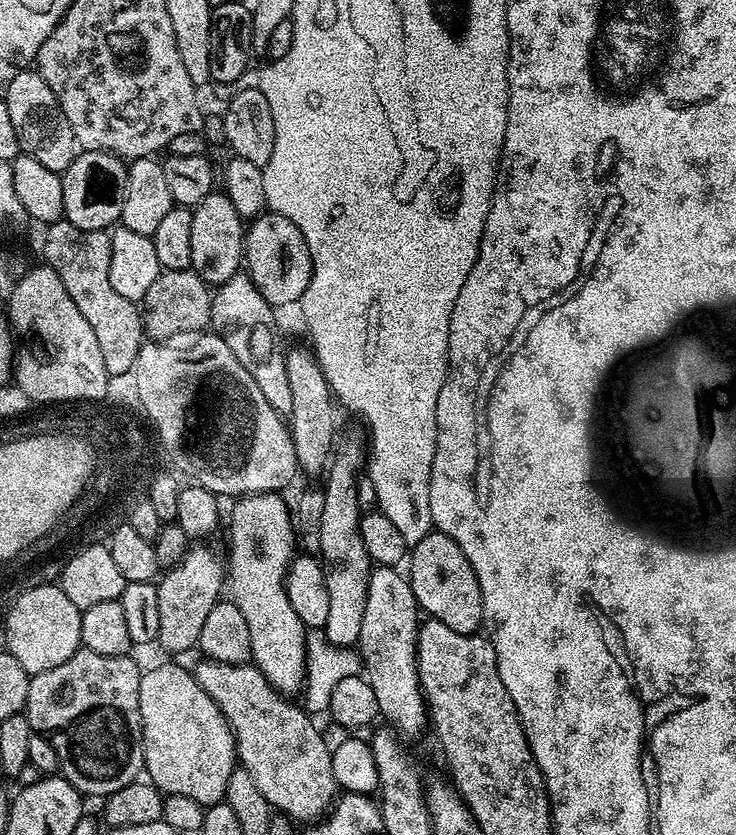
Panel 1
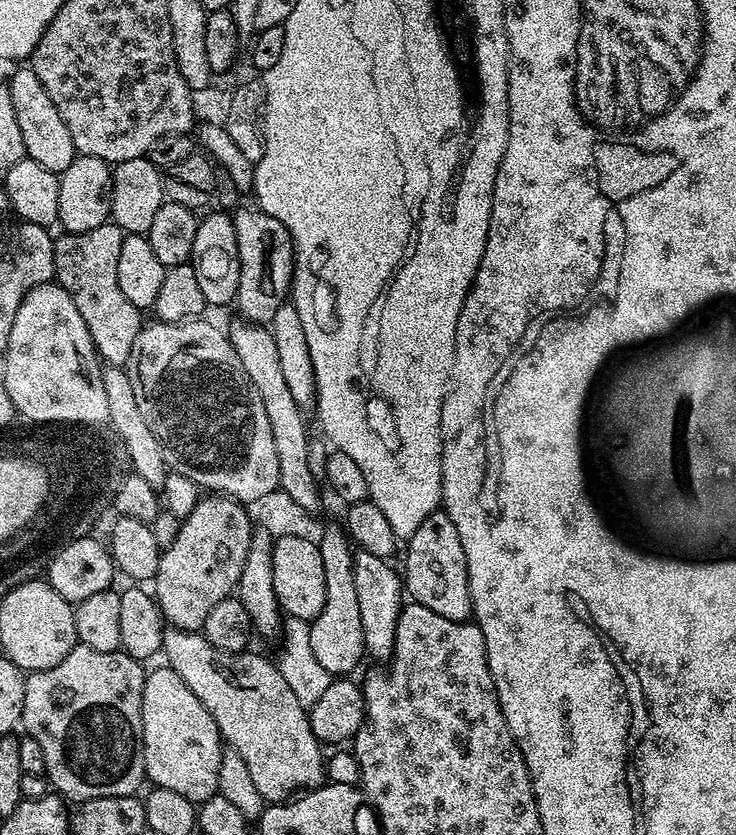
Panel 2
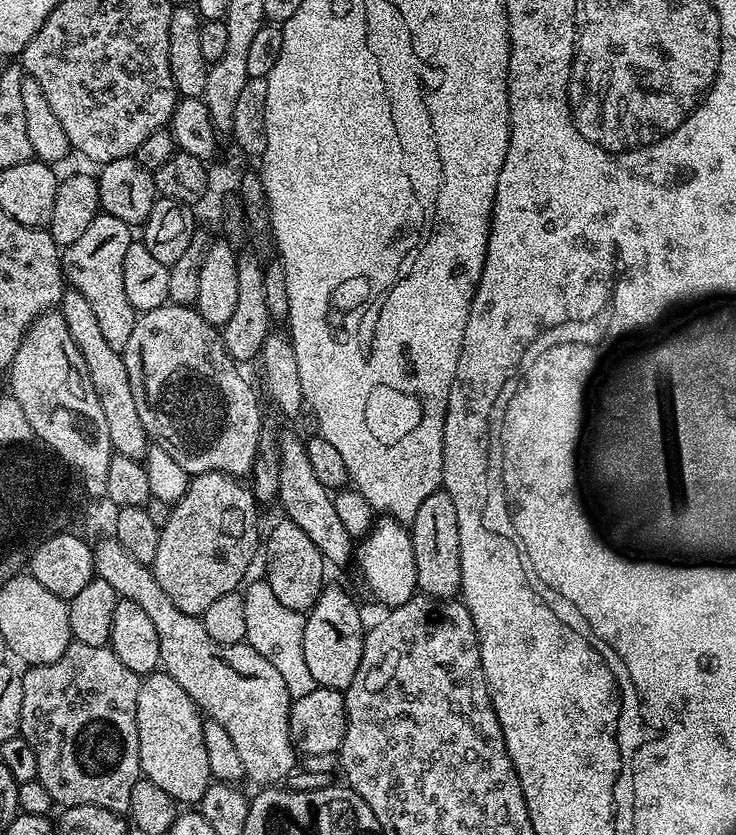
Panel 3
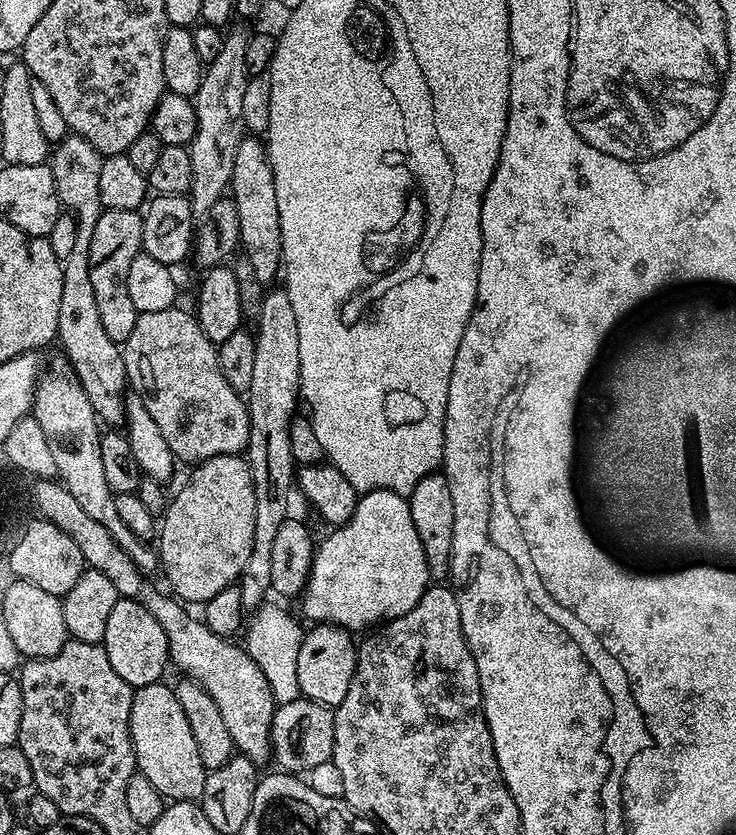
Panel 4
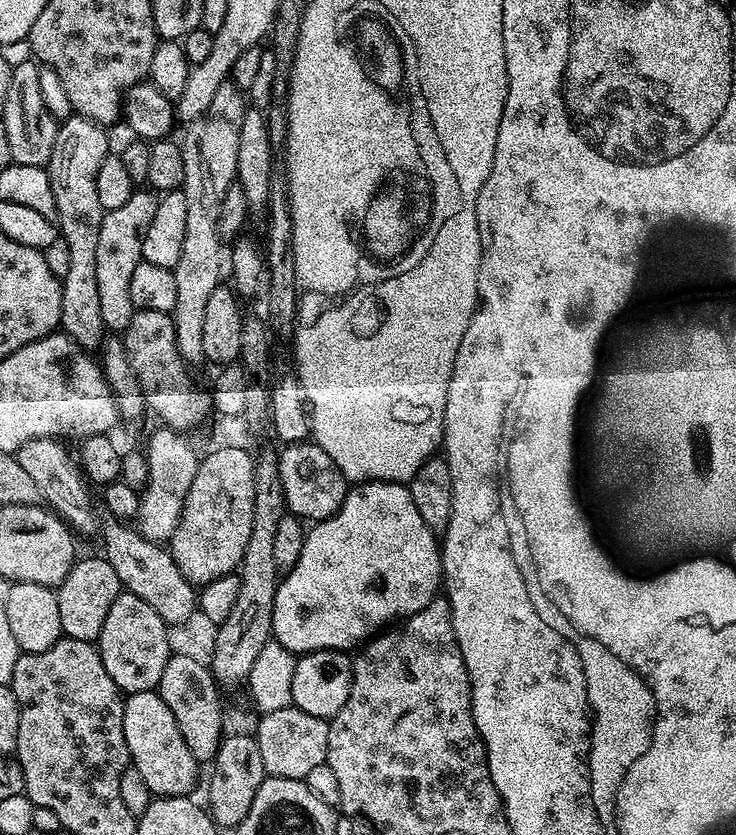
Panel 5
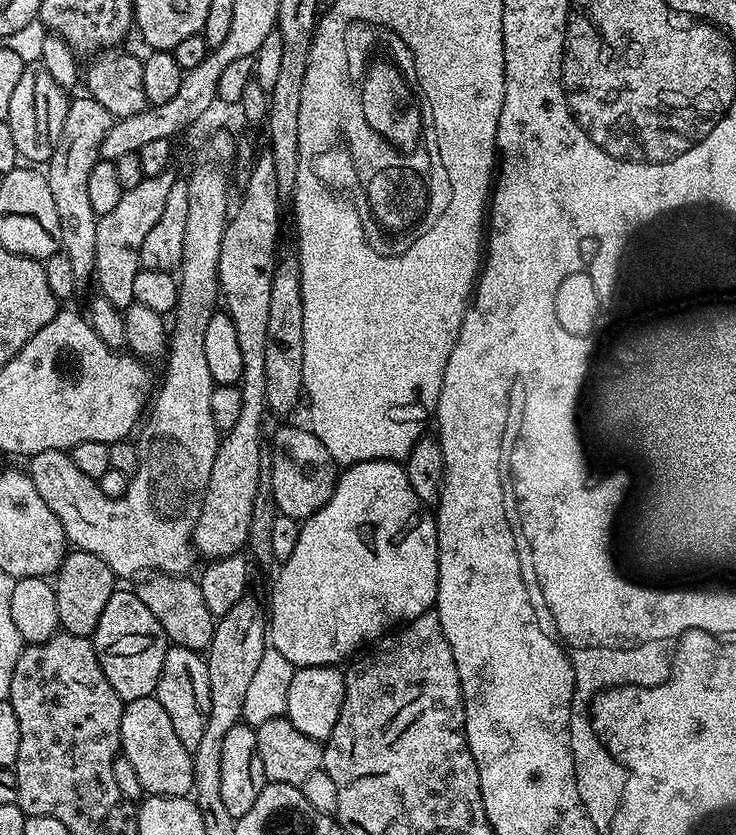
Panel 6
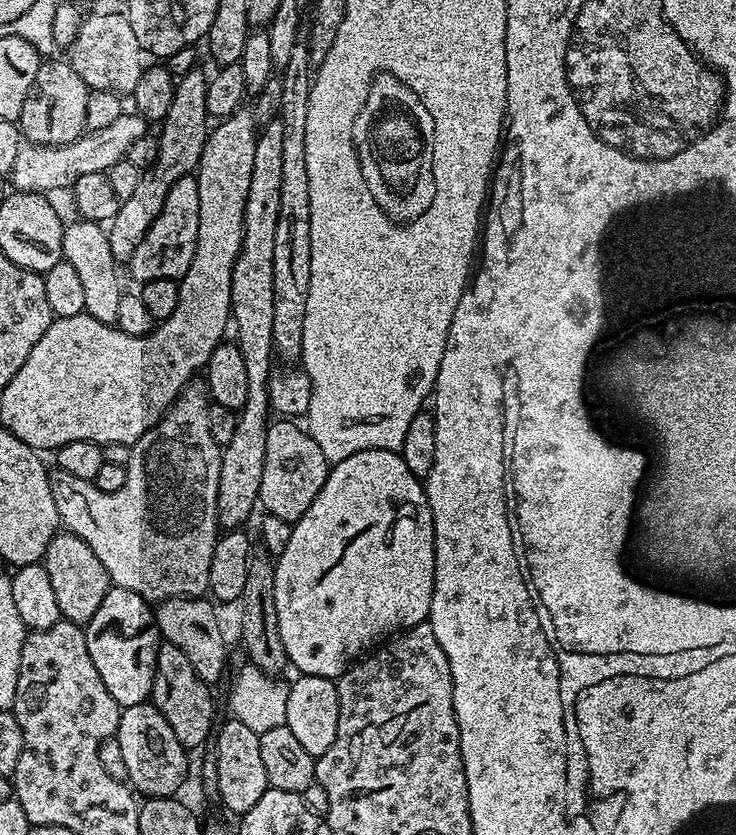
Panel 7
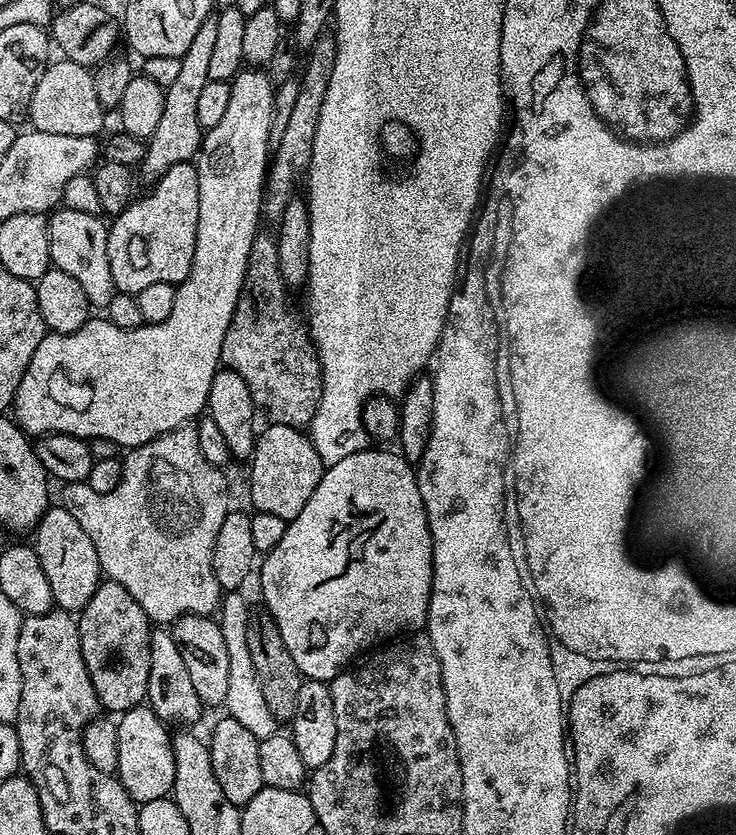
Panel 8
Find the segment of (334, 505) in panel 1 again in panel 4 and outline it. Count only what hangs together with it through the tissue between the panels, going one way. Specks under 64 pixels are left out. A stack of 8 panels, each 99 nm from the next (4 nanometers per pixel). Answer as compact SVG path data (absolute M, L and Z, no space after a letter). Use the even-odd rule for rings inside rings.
M318 624L304 632L304 640L298 650L298 686L303 699L324 704L335 709L346 698L356 669L358 644L353 633L334 624Z

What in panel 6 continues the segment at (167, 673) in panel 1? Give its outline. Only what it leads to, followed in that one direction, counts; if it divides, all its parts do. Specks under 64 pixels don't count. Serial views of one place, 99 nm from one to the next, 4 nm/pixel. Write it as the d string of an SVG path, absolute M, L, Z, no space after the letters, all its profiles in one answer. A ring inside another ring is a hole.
M155 695L125 703L120 747L130 766L134 766L138 782L142 782L145 793L153 796L188 796L192 792L192 753L182 746L170 717L166 715L166 710L162 710L162 702L158 702Z

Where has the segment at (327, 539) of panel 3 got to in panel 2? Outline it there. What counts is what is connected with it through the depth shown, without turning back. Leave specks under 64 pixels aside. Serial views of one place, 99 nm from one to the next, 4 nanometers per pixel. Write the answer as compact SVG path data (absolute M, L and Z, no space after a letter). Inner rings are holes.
M243 318L227 329L228 341L234 346L234 354L238 354L238 362L242 362L242 370L246 370L246 378L254 382L254 390L258 390L258 398L262 398L262 406L266 406L266 418L270 422L270 434L274 434L274 451L278 453L279 489L290 494L302 510L315 513L320 504L320 488L317 477L311 472L314 455L308 449L308 428L304 425L301 405L294 402L290 395L290 386L286 386L286 378L278 363L278 350L274 346L271 331L265 325L253 324ZM353 551L354 590L358 594L358 610L362 613L364 651L376 660L391 661L394 638L398 630L400 611L406 603L406 589L401 573L391 568L391 563L374 558L374 554Z

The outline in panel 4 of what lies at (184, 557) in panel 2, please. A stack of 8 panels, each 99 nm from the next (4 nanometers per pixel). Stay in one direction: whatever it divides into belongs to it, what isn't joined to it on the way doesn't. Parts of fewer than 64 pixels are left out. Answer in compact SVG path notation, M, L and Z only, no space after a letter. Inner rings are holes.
M243 455L215 456L199 461L188 476L188 481L167 501L158 528L158 564L164 568L167 587L175 599L185 605L203 606L221 590L233 587L239 581L246 561L250 559L250 546L254 546L254 482L252 471Z

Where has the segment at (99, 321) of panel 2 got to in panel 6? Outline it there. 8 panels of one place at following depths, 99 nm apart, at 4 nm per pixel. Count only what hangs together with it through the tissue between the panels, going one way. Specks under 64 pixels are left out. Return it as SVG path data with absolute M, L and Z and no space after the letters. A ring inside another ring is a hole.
M169 170L157 176L145 176L134 190L124 190L122 198L118 198L118 206L110 210L110 214L99 217L98 242L94 242L96 255L96 274L94 284L99 295L105 296L114 307L121 310L129 308L134 302L134 278L140 273L140 251L142 242L146 242L146 234L162 218L162 210L166 210L166 198L170 198L170 186L178 182L175 171Z

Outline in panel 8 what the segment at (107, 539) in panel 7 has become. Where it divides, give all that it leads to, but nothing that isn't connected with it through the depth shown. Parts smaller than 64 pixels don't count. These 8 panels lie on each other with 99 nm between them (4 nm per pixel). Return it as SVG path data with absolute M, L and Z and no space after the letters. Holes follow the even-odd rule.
M192 426L175 428L142 446L131 449L123 457L122 463L124 466L122 482L118 482L118 486L114 490L110 490L110 494L98 494L94 490L90 490L87 482L65 484L59 489L61 491L60 500L58 500L59 507L74 514L78 526L82 526L82 530L86 530L86 534L90 537L90 542L94 542L94 550L98 550L101 573L107 579L113 580L118 586L125 588L130 594L130 598L134 598L134 602L138 602L138 606L142 606L142 610L148 615L149 621L153 625L171 626L183 616L212 616L222 603L222 590L218 586L218 578L214 578L212 559L214 558L214 538L218 538L218 530L222 527L222 518L226 518L226 514L230 511L228 480L223 476L225 473L221 469L215 468L210 462L206 462L205 456L202 455L202 449L198 446L198 434L195 427Z

